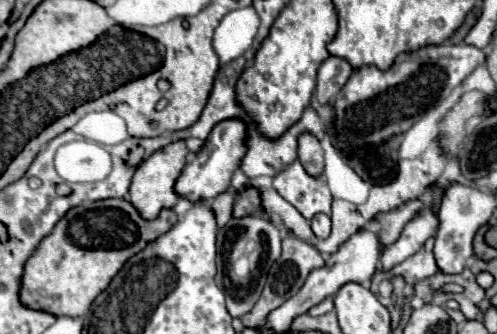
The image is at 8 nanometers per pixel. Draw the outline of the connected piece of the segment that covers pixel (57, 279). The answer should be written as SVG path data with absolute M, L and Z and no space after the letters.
M122 198L82 202L66 212L26 260L20 302L26 304L26 308L50 312L52 316L86 316L94 298L108 288L124 262L138 254L146 242L166 234L174 224L176 214L172 210L162 210L158 218L144 220L136 208Z

